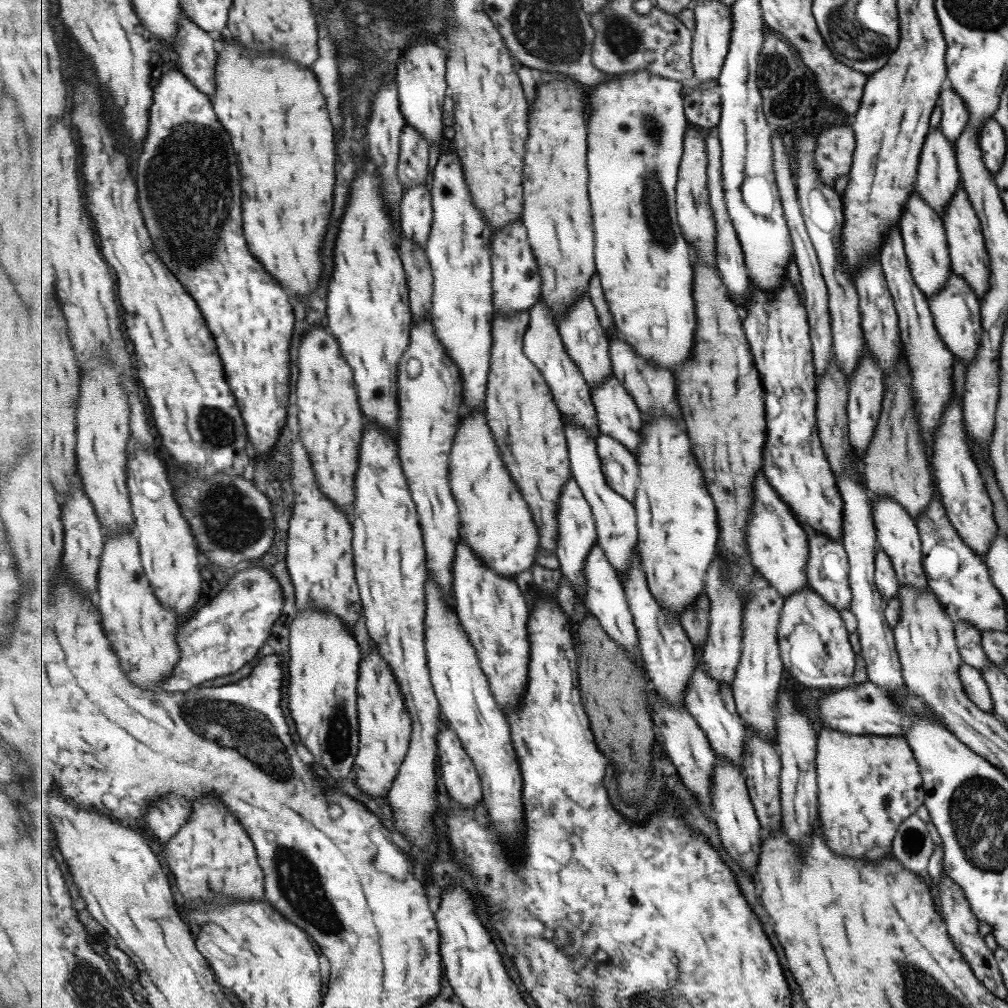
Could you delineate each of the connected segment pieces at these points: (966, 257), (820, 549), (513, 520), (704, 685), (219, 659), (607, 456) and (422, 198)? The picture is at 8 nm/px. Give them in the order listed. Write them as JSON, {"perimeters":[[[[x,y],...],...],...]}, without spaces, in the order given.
{"perimeters":[[[[959,180],[957,181],[957,189],[955,189],[953,195],[949,197],[949,201],[945,204],[944,212],[942,212],[942,224],[951,273],[957,274],[961,276],[961,279],[965,280],[965,283],[973,289],[973,293],[977,295],[977,301],[981,304],[985,291],[989,289],[989,276],[991,274],[979,220]]],[[[805,528],[805,532],[810,548],[810,560],[806,566],[810,588],[836,609],[849,608],[848,564],[841,541],[825,537],[813,529]]],[[[483,411],[469,414],[460,423],[450,458],[450,483],[455,500],[458,501],[461,509],[462,538],[474,548],[475,553],[485,561],[487,567],[513,579],[519,572],[531,569],[536,564],[539,542],[541,542],[539,525],[535,521],[531,505],[523,496],[522,488],[515,482],[506,460],[503,459],[502,448],[495,441],[490,421]]],[[[703,647],[696,649],[698,666],[695,667],[694,675],[690,678],[689,691],[686,692],[686,708],[699,721],[701,728],[705,730],[715,754],[723,757],[723,759],[733,761],[737,767],[741,767],[743,770],[743,751],[745,751],[744,745],[747,736],[746,723],[738,714],[733,690],[720,684],[715,677],[709,675],[705,669],[703,654],[705,654]]],[[[263,568],[239,570],[217,596],[203,604],[191,620],[179,625],[178,642],[183,658],[179,659],[179,666],[175,667],[173,676],[167,678],[161,689],[168,692],[188,692],[193,686],[202,686],[203,682],[211,678],[231,675],[241,670],[248,662],[254,660],[261,647],[267,643],[273,625],[283,612],[283,601],[285,601],[283,586],[269,570]]],[[[605,433],[597,439],[599,455],[602,456],[603,471],[611,487],[627,500],[635,503],[637,489],[641,484],[638,459],[627,445]]],[[[430,181],[409,187],[404,192],[400,228],[404,237],[427,246],[434,225],[434,206]]]]}

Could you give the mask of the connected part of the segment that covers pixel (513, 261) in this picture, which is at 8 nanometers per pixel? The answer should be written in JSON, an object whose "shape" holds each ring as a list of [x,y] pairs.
{"shape":[[[522,218],[502,228],[501,233],[494,236],[493,247],[495,310],[507,315],[515,311],[531,310],[533,305],[542,298],[543,273]]]}

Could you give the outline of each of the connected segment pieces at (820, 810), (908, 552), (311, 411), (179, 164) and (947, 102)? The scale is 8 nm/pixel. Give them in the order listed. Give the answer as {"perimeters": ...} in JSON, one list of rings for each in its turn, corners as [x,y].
{"perimeters":[[[[821,727],[817,736],[817,756],[815,756],[815,768],[817,768],[817,820],[821,828],[825,829],[826,844],[833,849],[835,855],[851,856],[851,858],[865,858],[867,861],[883,859],[883,855],[891,853],[891,843],[899,824],[907,819],[916,809],[922,805],[925,793],[921,788],[921,775],[913,753],[906,740],[899,736],[876,736],[876,735],[847,735],[829,727]]],[[[873,496],[873,498],[875,509],[873,509],[872,517],[876,528],[876,542],[878,548],[889,557],[892,569],[895,571],[897,584],[905,583],[911,587],[925,589],[927,587],[926,575],[923,572],[920,540],[915,521],[907,516],[907,511],[897,501],[887,496]]],[[[314,326],[299,347],[298,406],[300,436],[310,452],[319,487],[349,516],[355,512],[355,479],[362,458],[365,414],[351,365],[328,326]]],[[[174,62],[155,90],[151,106],[149,136],[138,158],[138,200],[162,262],[186,285],[187,292],[202,308],[223,359],[227,380],[234,390],[239,408],[256,453],[275,450],[290,414],[291,347],[296,326],[290,293],[273,274],[251,254],[241,216],[241,172],[231,144],[214,109],[212,96],[203,92]]],[[[947,83],[941,89],[938,103],[941,107],[939,129],[941,129],[943,137],[956,141],[967,122],[967,107],[961,97]]]]}

